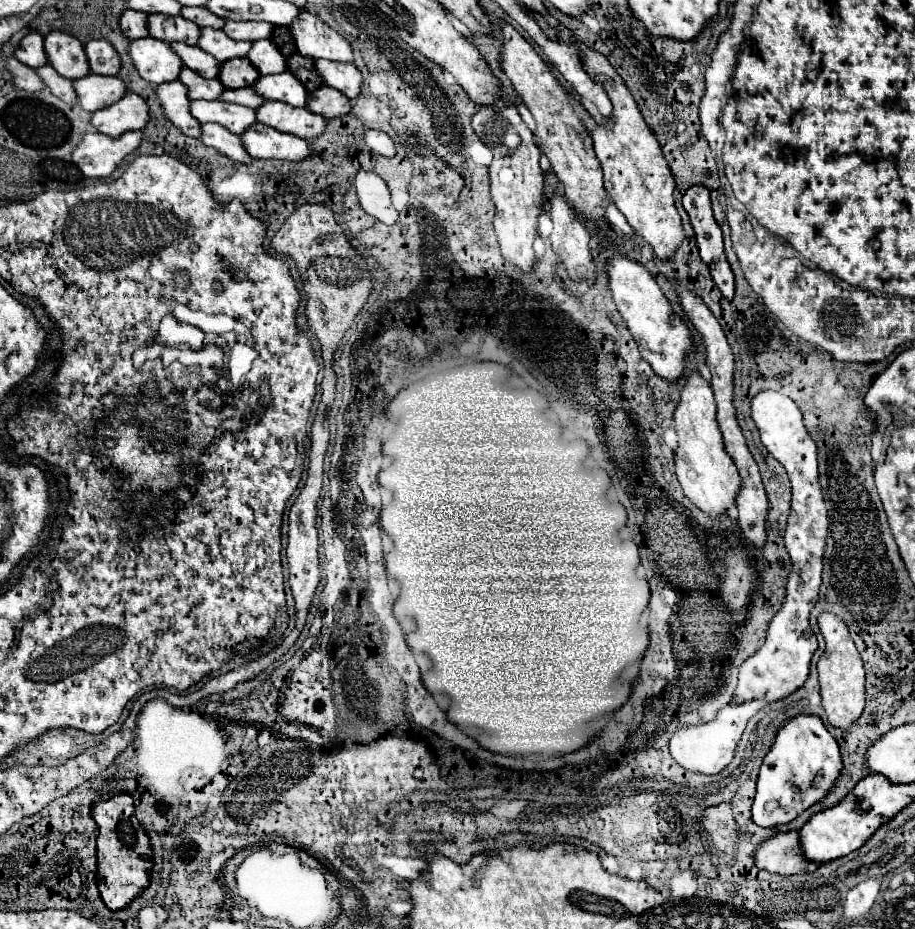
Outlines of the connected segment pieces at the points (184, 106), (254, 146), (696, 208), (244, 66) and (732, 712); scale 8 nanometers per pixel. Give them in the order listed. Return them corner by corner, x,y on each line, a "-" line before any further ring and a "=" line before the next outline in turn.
181,81
161,83
155,89
155,95
165,111
165,119
169,119
181,133
187,137
199,137
201,125
189,113
189,97
187,87
=
255,123
245,133
239,135
245,151
253,159
287,159
301,161
311,155
309,143
305,139
293,137
289,133
281,133
273,127
=
703,185
689,187
683,195
683,207
691,219
691,225
695,229
695,239
699,245
699,253
705,265
709,265
711,277
723,297
727,301
733,299
735,283
733,283
733,273
727,263
727,257
723,253
723,237
721,229
713,217
711,209
711,199
709,199
709,189
=
243,57
243,59
231,59
221,65
219,81
225,83
225,89
239,89
249,87
259,77
257,69
=
777,391
757,393
751,399
751,419
757,425
761,443
785,467
791,481
793,501
783,535
787,553
791,557
791,573
787,579
785,601
769,623
765,645
755,655
745,659
739,667
739,683
733,693
731,705
723,707
713,721
679,727
669,739
671,757
683,769
705,775
721,773
731,763
747,721
759,709
763,709
771,701
793,693
805,683
809,675
809,661
817,651
817,637
809,631
809,611
817,601
821,585
823,549
827,537
827,507
823,501
821,487
817,483
817,447
815,441
809,437
807,429
803,427
801,411
787,395
781,395

